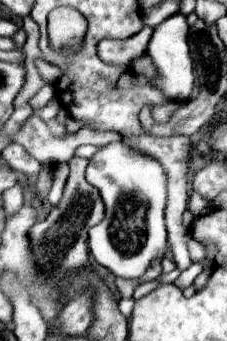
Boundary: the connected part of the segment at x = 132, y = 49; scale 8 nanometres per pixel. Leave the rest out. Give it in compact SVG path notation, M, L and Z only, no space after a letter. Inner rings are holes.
M144 26L138 34L126 38L126 40L102 40L98 46L98 54L102 62L112 64L112 66L130 66L132 60L142 56L146 52L148 40L152 36L152 28Z

